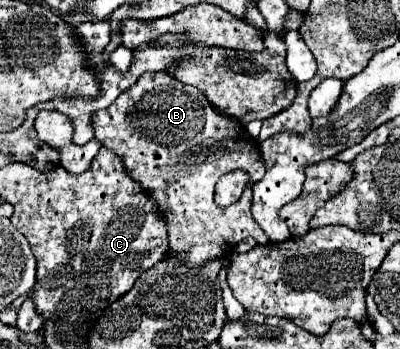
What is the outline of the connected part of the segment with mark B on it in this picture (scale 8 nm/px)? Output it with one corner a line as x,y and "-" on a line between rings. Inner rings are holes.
145,72
129,90
119,94
119,98
109,108
93,112
91,118
95,138
121,158
125,172
145,190
145,194
149,194
151,200
155,200
157,210
163,214
169,234
167,258
177,258
185,266
197,270
207,260
229,258
235,252
237,242
241,242
243,238
251,236
259,244
269,242
265,232
259,228
249,212
251,186
265,174
265,162
259,152
259,142
247,134
245,126
241,126
237,118
229,118
217,112
197,88
185,86
165,72
-
231,170
245,170
249,174
249,186
245,186
239,202
223,208
217,206
213,198
215,182
219,180
219,174
227,174

